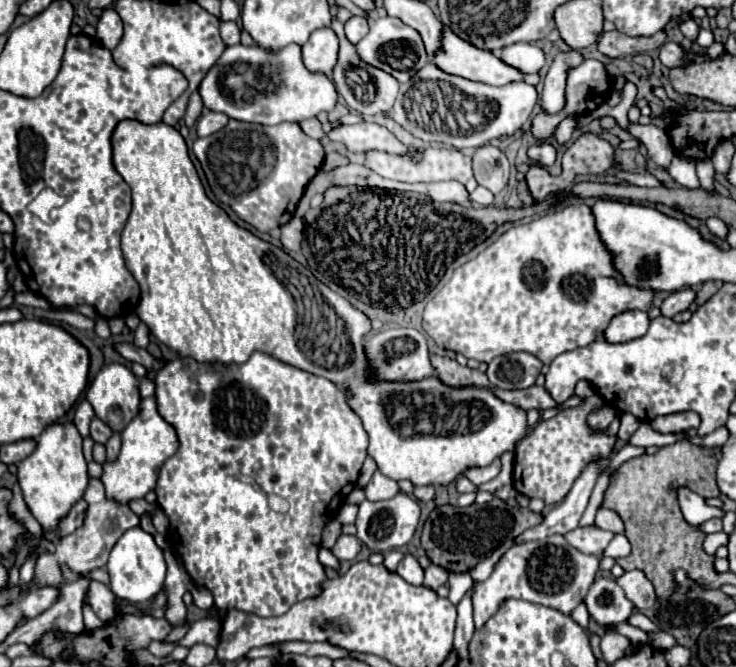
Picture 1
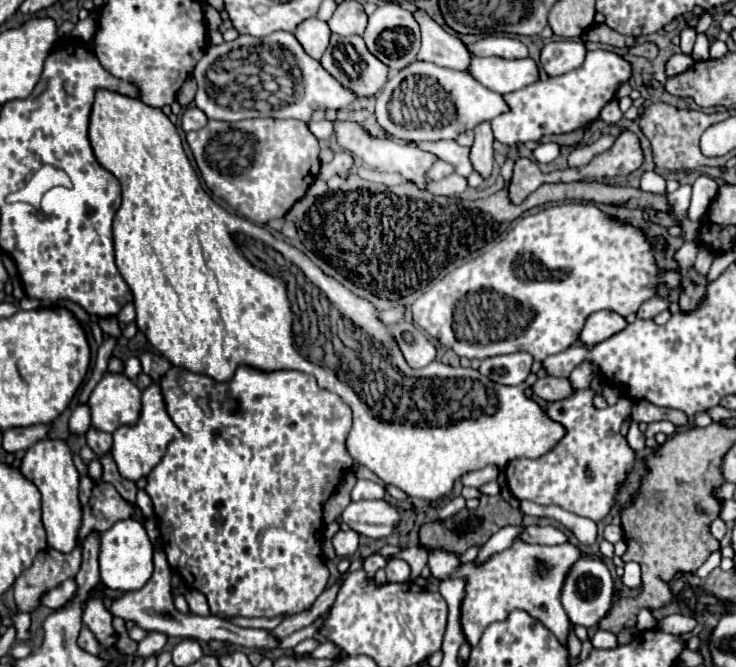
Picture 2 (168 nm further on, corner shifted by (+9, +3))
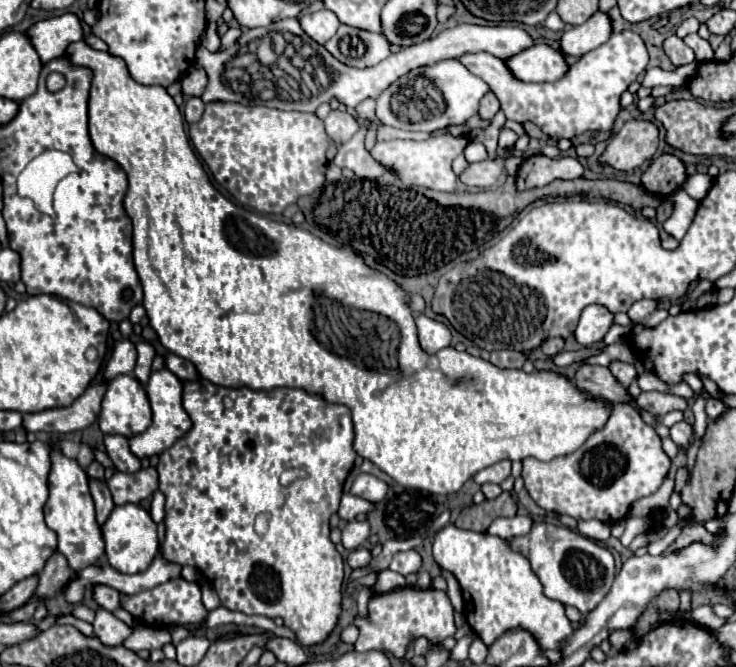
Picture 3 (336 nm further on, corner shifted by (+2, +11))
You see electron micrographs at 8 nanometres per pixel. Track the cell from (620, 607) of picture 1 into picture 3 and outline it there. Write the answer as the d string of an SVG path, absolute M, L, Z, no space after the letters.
M538 521L534 523L528 537L514 537L510 539L510 545L532 561L532 569L536 569L546 597L556 599L564 605L572 605L582 615L588 615L598 607L598 603L608 595L616 577L614 557L604 545L562 525Z

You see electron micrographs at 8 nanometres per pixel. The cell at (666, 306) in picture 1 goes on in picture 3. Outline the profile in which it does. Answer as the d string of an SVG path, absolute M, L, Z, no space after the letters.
M642 299L642 301L636 301L636 303L630 307L628 315L630 315L630 319L632 319L634 323L636 323L636 321L644 321L650 313L656 311L656 307L658 307L658 301L654 301L654 299Z

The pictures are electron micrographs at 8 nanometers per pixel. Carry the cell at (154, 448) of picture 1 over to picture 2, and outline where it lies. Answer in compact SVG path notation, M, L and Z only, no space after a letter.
M151 383L145 391L143 391L143 409L141 409L141 417L137 421L137 425L133 427L121 427L113 433L113 459L117 463L117 469L121 473L121 477L137 481L141 477L147 477L151 473L151 469L161 461L161 457L165 455L167 445L179 435L183 435L179 431L179 427L171 421L167 409L165 409L165 401L161 395L161 387L157 383Z

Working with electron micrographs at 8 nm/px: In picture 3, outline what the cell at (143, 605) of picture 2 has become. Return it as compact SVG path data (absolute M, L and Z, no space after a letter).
M96 585L94 587L94 599L98 601L100 607L108 609L108 611L116 611L122 607L122 601L120 601L120 593L112 587L106 587L106 585Z

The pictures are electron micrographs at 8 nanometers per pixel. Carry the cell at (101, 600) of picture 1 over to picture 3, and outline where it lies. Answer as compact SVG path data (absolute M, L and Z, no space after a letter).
M106 609L96 611L94 619L94 633L104 645L120 645L124 639L132 635L132 627L128 627L124 621L120 621L114 613Z

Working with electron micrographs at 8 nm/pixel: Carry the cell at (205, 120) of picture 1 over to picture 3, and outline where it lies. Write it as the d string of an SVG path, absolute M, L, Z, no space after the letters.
M190 97L186 101L186 105L184 105L184 117L186 117L186 121L188 123L196 123L196 121L200 121L202 113L204 113L202 99L200 97Z

